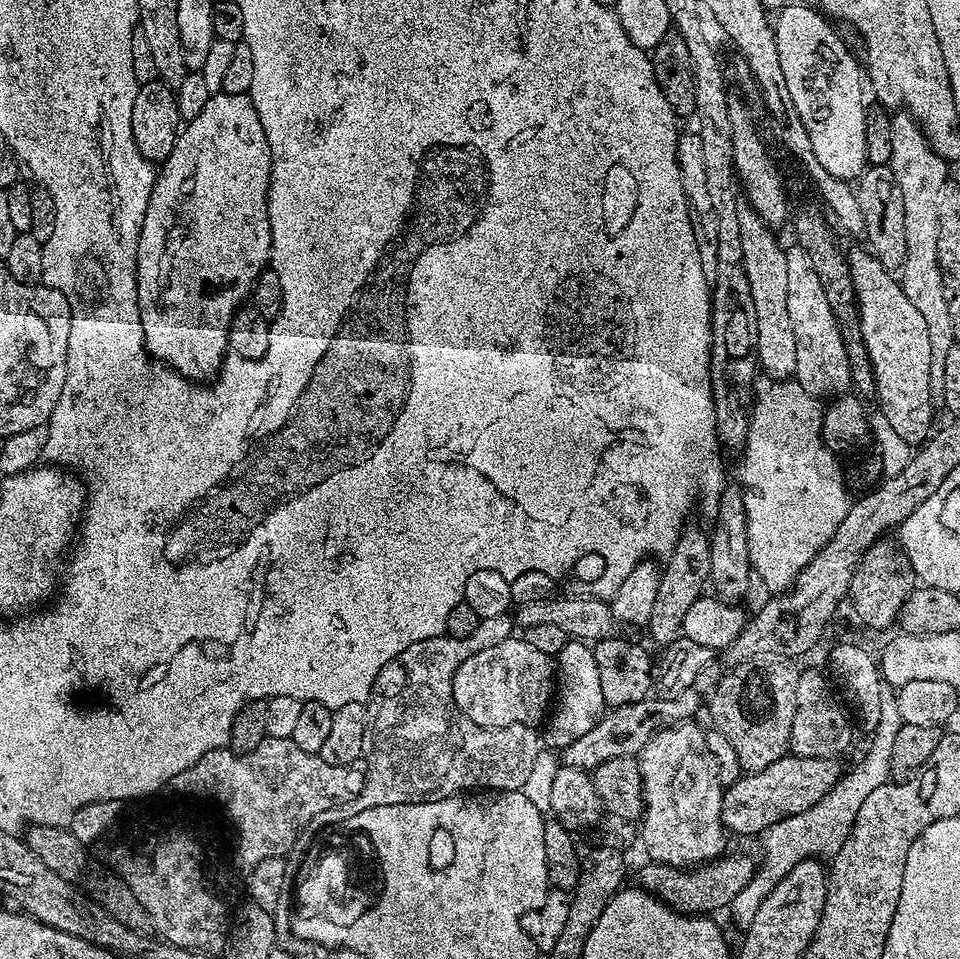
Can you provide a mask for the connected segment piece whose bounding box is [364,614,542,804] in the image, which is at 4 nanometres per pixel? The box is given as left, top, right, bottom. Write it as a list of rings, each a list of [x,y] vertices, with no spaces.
[[[505,614],[498,618],[480,620],[474,634],[466,638],[454,638],[447,634],[414,642],[393,663],[387,664],[378,674],[376,685],[367,701],[368,733],[366,745],[366,771],[364,792],[372,804],[417,804],[427,800],[440,800],[444,796],[467,793],[464,784],[472,784],[476,790],[499,790],[515,792],[525,787],[524,783],[536,768],[536,759],[542,749],[542,736],[535,727],[478,728],[466,714],[458,710],[454,702],[454,674],[470,654],[498,646],[498,642],[513,639],[514,620]]]

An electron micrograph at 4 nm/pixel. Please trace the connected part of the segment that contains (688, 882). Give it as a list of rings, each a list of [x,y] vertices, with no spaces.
[[[725,854],[719,860],[691,868],[675,868],[669,864],[644,862],[636,872],[635,883],[657,900],[661,900],[667,908],[681,912],[683,916],[703,916],[716,914],[712,912],[734,903],[743,894],[744,887],[751,882],[755,872],[756,864],[750,857]]]

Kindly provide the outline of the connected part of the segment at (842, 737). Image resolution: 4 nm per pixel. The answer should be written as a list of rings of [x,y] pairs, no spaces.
[[[804,668],[799,678],[800,706],[796,708],[792,727],[791,751],[802,757],[830,757],[835,759],[852,742],[852,723],[835,687],[821,670]]]

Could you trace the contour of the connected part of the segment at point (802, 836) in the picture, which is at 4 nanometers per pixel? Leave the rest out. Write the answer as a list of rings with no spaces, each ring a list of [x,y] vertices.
[[[885,686],[882,690],[882,718],[878,718],[878,726],[869,739],[872,741],[869,742],[864,757],[857,762],[856,768],[849,772],[847,769],[830,790],[830,794],[822,798],[822,802],[814,802],[814,806],[810,806],[810,810],[802,810],[802,814],[794,814],[790,818],[782,818],[782,822],[774,822],[759,837],[758,843],[764,851],[766,867],[787,870],[798,866],[798,862],[803,860],[831,858],[838,854],[838,850],[842,850],[842,842],[850,838],[850,830],[854,830],[854,818],[858,818],[858,810],[864,805],[868,795],[878,790],[878,786],[889,783],[892,776],[894,738],[901,723],[896,692]]]

